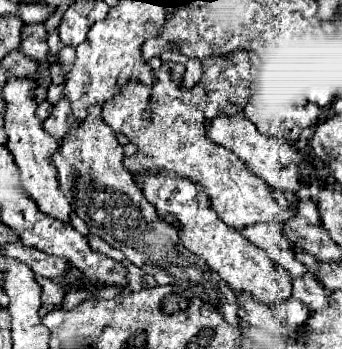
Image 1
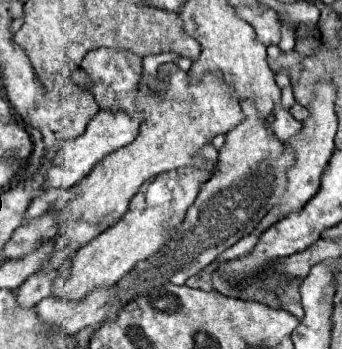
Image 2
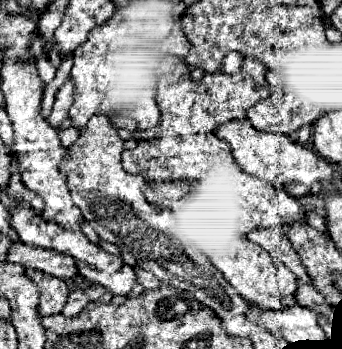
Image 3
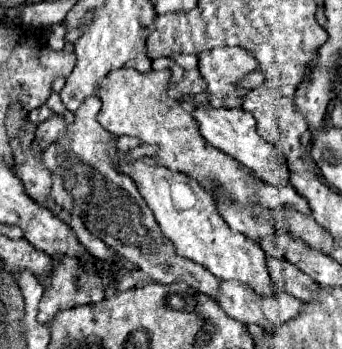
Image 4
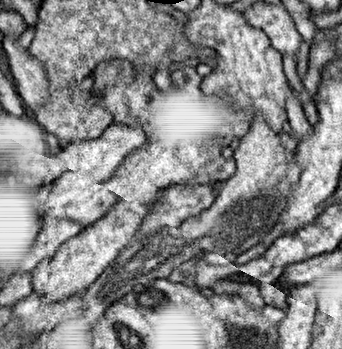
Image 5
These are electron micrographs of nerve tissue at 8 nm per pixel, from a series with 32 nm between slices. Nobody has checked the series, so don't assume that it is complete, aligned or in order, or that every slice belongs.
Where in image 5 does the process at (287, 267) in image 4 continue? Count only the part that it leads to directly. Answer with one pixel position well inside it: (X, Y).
(20, 287)

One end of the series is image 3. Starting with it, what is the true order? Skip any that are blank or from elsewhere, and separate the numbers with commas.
3, 5, 1, 2, 4

